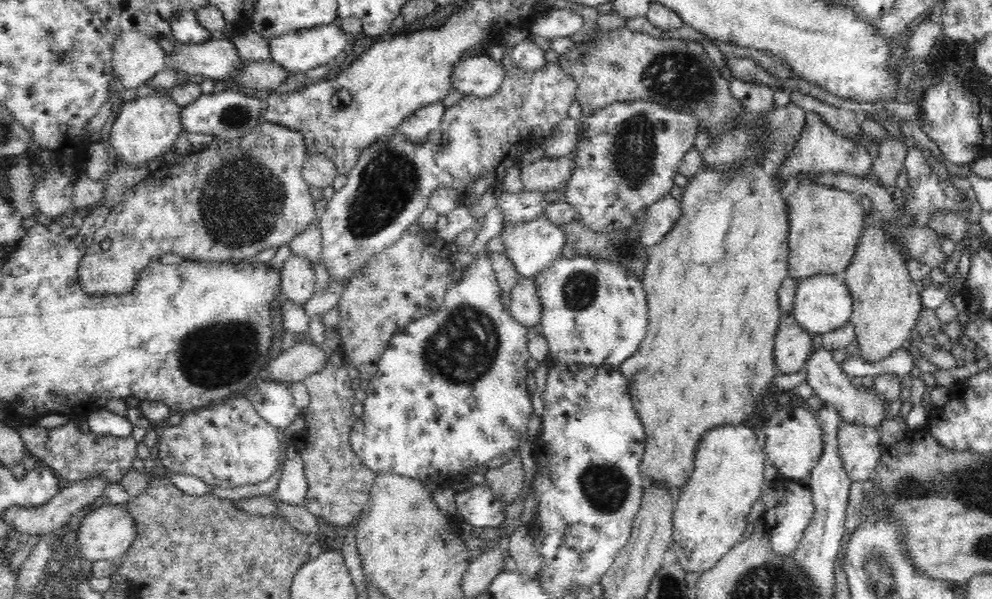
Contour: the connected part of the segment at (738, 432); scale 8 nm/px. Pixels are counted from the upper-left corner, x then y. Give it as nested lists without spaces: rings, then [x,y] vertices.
[[[753,423],[718,426],[704,432],[698,443],[694,470],[675,495],[672,545],[686,572],[712,568],[739,542],[746,530],[752,504],[758,500],[764,479],[762,446],[757,442]]]

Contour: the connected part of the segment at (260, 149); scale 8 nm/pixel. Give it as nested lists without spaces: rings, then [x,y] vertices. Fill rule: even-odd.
[[[261,121],[252,132],[242,134],[240,138],[228,140],[227,138],[215,138],[207,147],[200,152],[191,153],[186,157],[174,158],[174,166],[158,170],[154,174],[150,174],[148,178],[141,180],[133,188],[130,188],[120,200],[117,200],[111,207],[111,211],[106,218],[106,222],[96,234],[90,246],[86,249],[82,260],[77,266],[77,281],[80,288],[88,297],[102,297],[112,294],[122,295],[123,293],[131,292],[138,280],[138,276],[146,266],[150,266],[152,262],[158,262],[164,254],[179,254],[188,261],[226,261],[234,258],[242,260],[244,258],[252,258],[256,254],[260,254],[266,248],[280,248],[284,244],[289,244],[298,234],[305,232],[315,222],[316,210],[314,209],[315,200],[309,191],[309,185],[305,182],[302,172],[304,161],[306,160],[306,143],[302,133],[286,127],[286,125]],[[110,240],[111,247],[104,251],[102,250],[102,242]]]

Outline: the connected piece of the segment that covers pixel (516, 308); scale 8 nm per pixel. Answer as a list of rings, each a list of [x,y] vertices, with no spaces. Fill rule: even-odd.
[[[520,278],[511,289],[507,309],[510,316],[528,329],[536,326],[542,316],[542,305],[534,279]]]

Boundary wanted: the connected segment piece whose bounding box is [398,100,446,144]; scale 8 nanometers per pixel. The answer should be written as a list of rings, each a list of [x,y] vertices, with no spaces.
[[[442,100],[418,108],[398,127],[398,131],[414,144],[422,144],[428,140],[429,134],[436,130],[442,122],[446,107]]]

